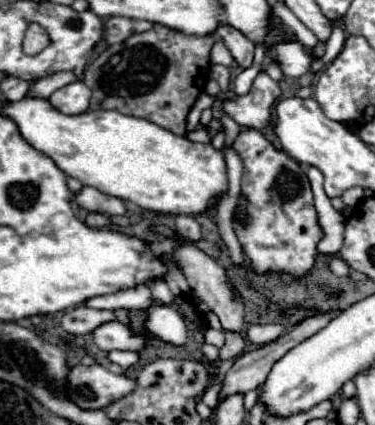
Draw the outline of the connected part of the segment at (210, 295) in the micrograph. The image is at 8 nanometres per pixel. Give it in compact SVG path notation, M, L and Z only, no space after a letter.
M182 245L180 249L176 249L174 259L178 261L180 271L188 279L188 285L194 291L194 295L202 303L206 303L212 313L218 315L222 329L232 331L232 333L242 333L242 329L244 329L244 303L242 303L240 297L236 297L234 285L228 279L224 267L220 263L216 263L212 257L208 257L204 251L200 251L200 249L192 247L192 245Z

